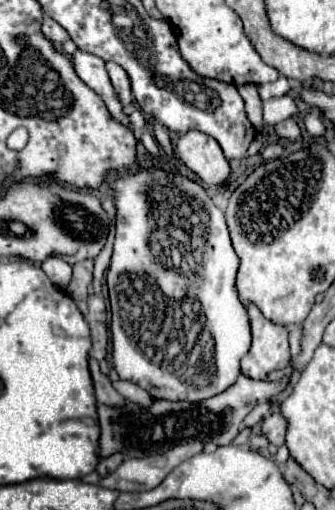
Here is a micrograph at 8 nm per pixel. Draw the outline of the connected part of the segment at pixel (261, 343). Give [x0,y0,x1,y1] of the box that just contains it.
[242,303,290,379]

